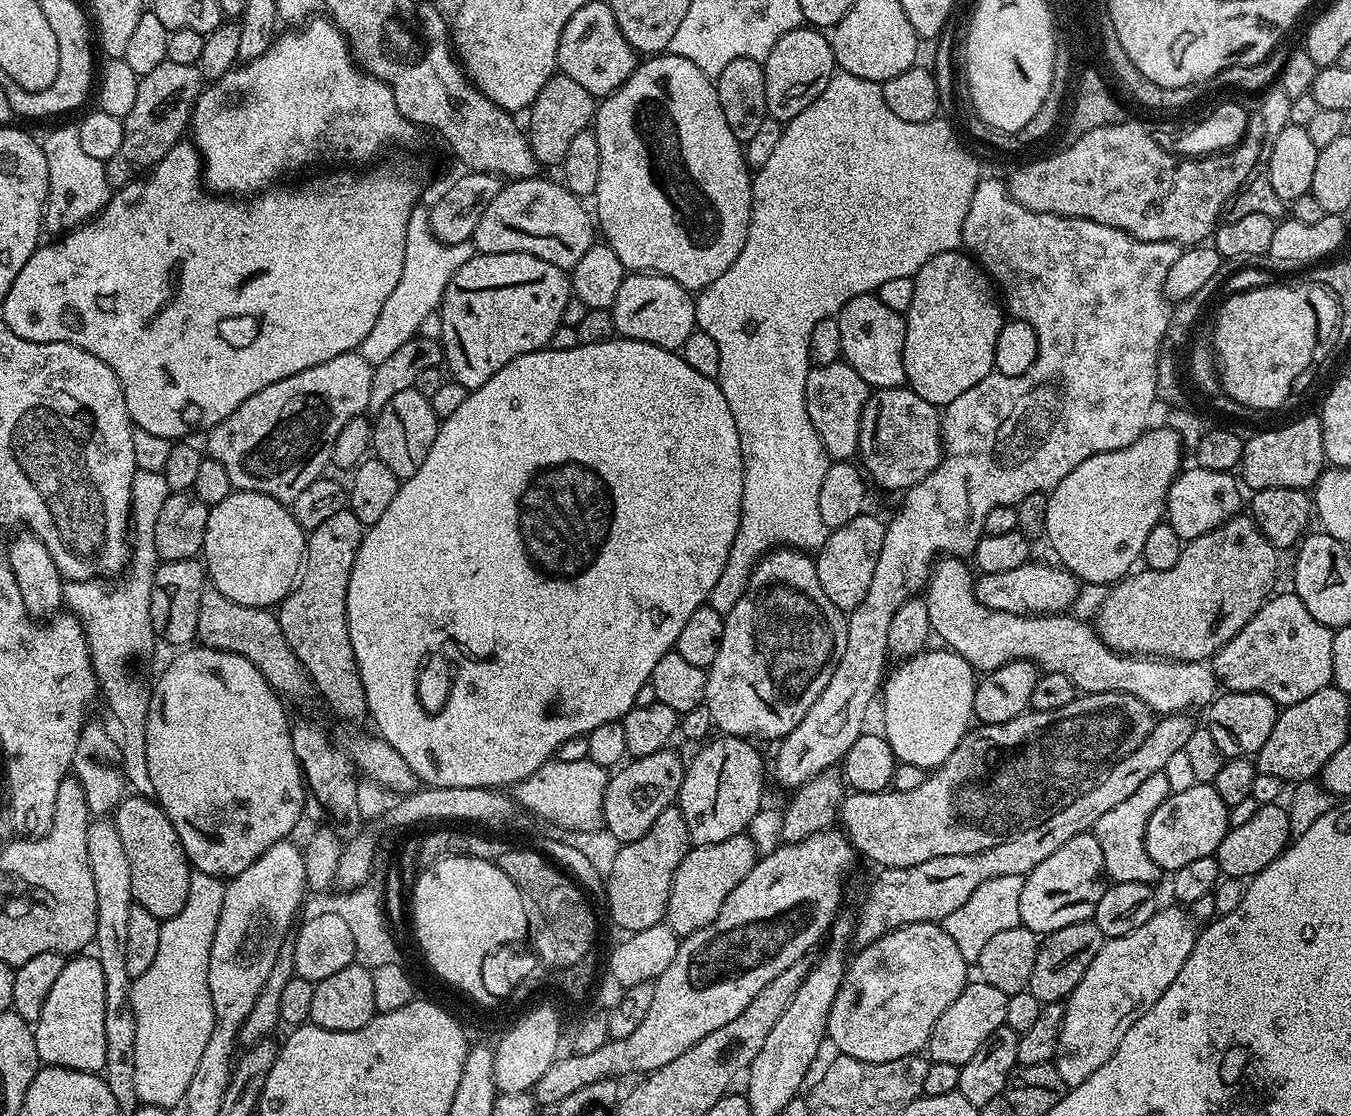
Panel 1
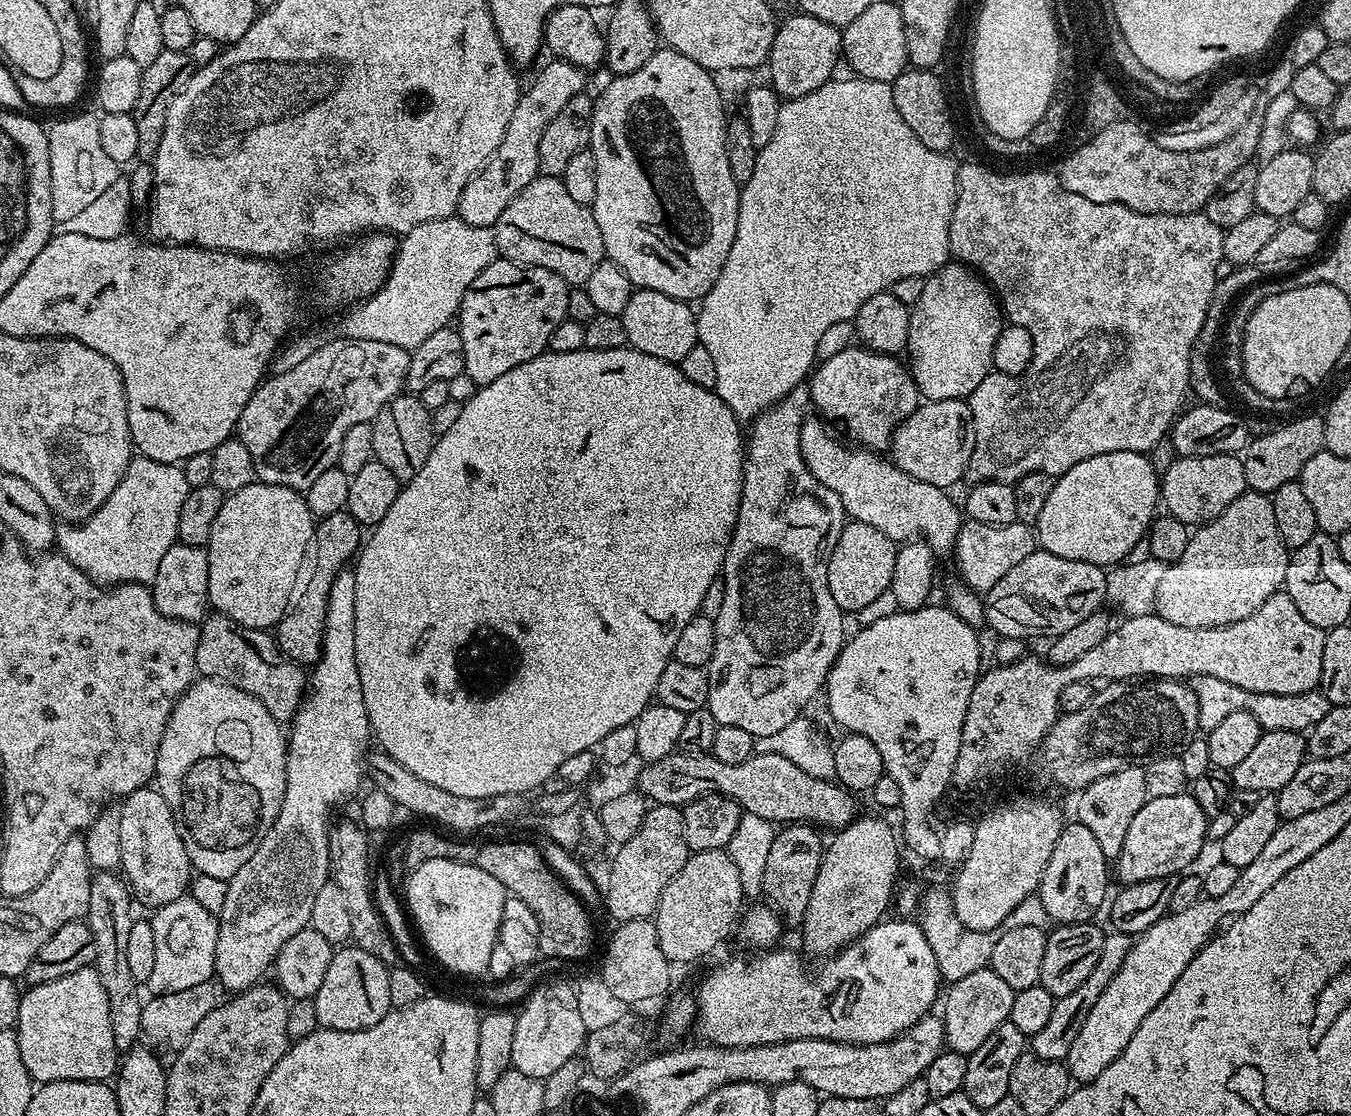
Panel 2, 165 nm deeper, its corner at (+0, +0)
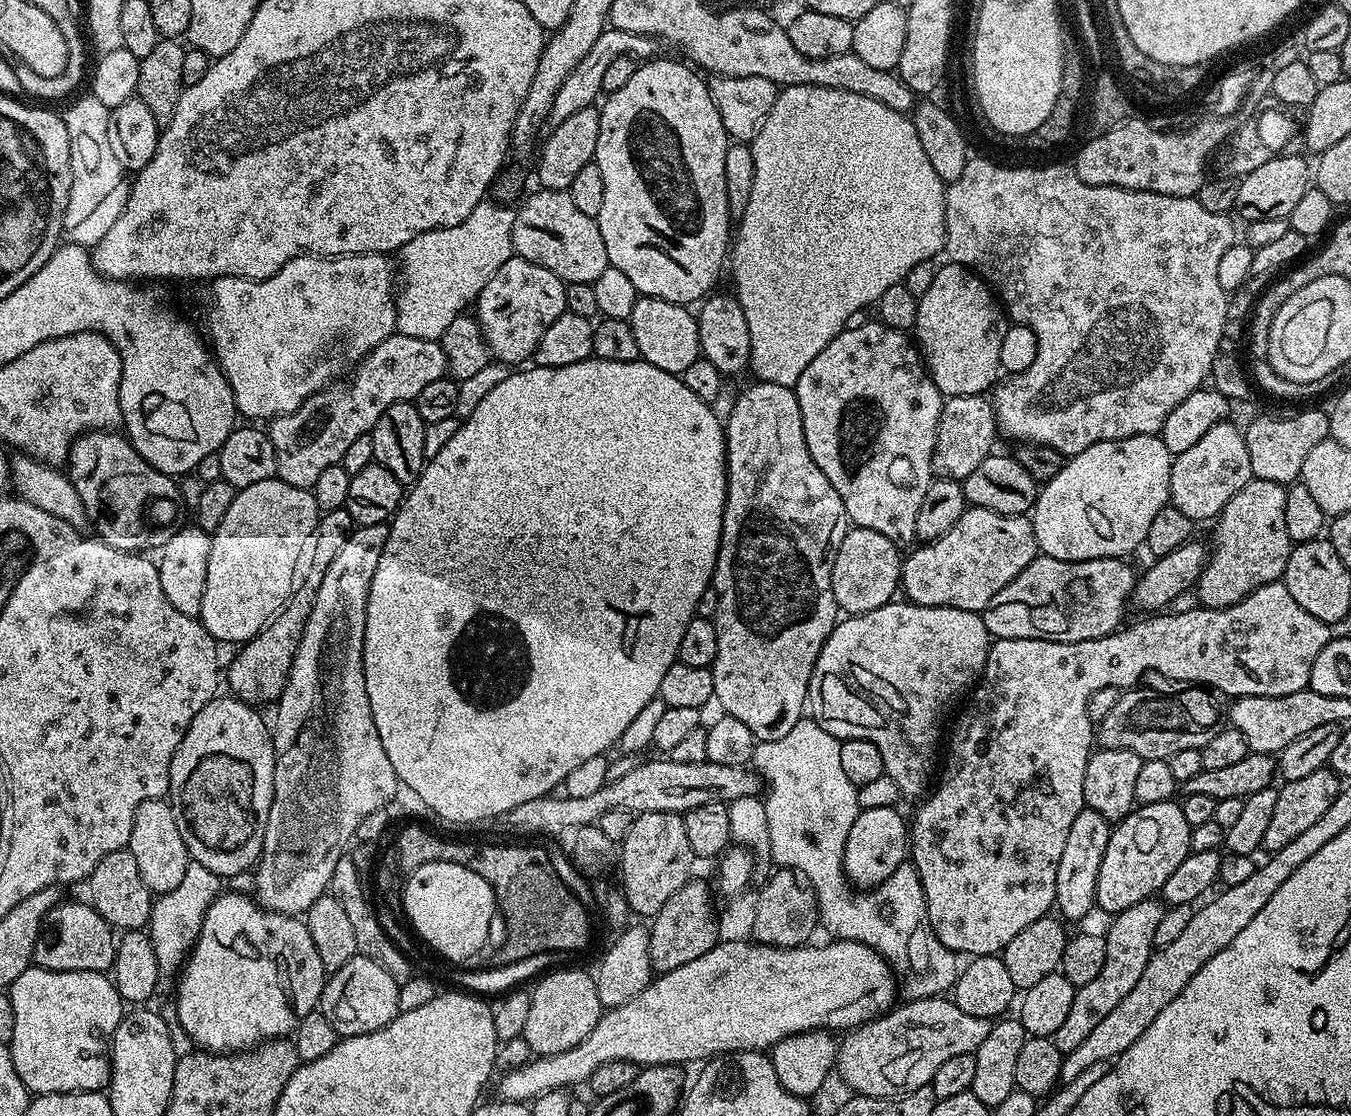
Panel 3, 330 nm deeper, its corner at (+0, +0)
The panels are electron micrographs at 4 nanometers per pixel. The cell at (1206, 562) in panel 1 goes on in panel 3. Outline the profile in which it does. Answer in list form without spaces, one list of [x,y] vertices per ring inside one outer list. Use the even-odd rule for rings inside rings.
[[[1252,479],[1216,517],[1214,527],[1216,533],[1212,536],[1208,559],[1204,566],[1194,591],[1199,603],[1205,608],[1229,608],[1246,598],[1258,586],[1277,583],[1283,577],[1286,570],[1286,562],[1290,558],[1294,547],[1290,534],[1286,531],[1286,494],[1288,488],[1278,482],[1266,482],[1265,480]]]

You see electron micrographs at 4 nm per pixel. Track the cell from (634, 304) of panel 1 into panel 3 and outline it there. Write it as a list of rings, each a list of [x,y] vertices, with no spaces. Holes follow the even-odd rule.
[[[640,296],[630,321],[634,338],[638,341],[640,359],[658,366],[658,370],[677,374],[683,374],[686,366],[690,366],[690,362],[701,359],[697,317],[693,313],[691,316],[688,312],[691,311],[685,305],[666,302],[662,298],[653,296]]]

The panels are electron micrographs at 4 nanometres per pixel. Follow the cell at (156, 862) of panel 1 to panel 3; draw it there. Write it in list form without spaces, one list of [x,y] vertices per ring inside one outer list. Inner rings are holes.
[[[164,798],[147,800],[142,802],[142,806],[138,806],[127,849],[138,866],[138,874],[142,874],[142,882],[146,882],[146,886],[154,894],[174,890],[174,886],[182,882],[186,866],[190,862],[188,847],[186,842],[182,842],[182,833],[178,831],[172,805]]]

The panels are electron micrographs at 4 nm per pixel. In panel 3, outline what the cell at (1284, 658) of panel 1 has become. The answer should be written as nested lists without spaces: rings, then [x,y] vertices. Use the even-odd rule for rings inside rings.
[[[1282,582],[1274,584],[1267,584],[1266,586],[1258,586],[1258,590],[1254,590],[1246,598],[1242,598],[1234,606],[1229,608],[1205,608],[1198,606],[1194,610],[1186,610],[1186,614],[1174,614],[1168,612],[1167,614],[1152,614],[1146,619],[1140,620],[1137,624],[1132,624],[1121,627],[1115,632],[1111,632],[1109,636],[1102,638],[1094,638],[1086,642],[1074,642],[1073,644],[1063,644],[1057,640],[1027,640],[1026,638],[1014,638],[1013,640],[997,640],[991,641],[988,657],[984,663],[984,671],[980,674],[978,683],[971,689],[970,697],[972,701],[968,704],[968,709],[961,714],[956,720],[956,729],[952,732],[952,741],[948,744],[948,761],[944,764],[944,773],[940,776],[940,785],[923,801],[924,805],[916,812],[916,817],[911,817],[910,820],[910,863],[915,868],[918,878],[922,882],[922,890],[926,898],[926,910],[930,918],[930,926],[932,933],[938,938],[938,942],[942,942],[942,946],[946,946],[949,952],[963,954],[965,957],[975,958],[977,956],[995,956],[1003,953],[1004,947],[1010,942],[1010,938],[1015,938],[1017,934],[1022,934],[1022,930],[1026,930],[1026,926],[1030,926],[1030,922],[1038,922],[1038,918],[1049,915],[1053,911],[1056,903],[1056,879],[1058,878],[1058,862],[1062,862],[1062,849],[1066,846],[1066,838],[1070,835],[1070,825],[1073,824],[1074,818],[1078,818],[1078,814],[1086,807],[1084,802],[1084,783],[1086,782],[1086,766],[1088,765],[1088,758],[1092,755],[1094,748],[1094,722],[1088,716],[1088,700],[1091,698],[1093,692],[1102,690],[1103,688],[1119,688],[1121,690],[1128,690],[1133,687],[1134,682],[1139,678],[1143,672],[1148,672],[1153,668],[1160,676],[1165,676],[1168,680],[1181,680],[1179,683],[1184,686],[1203,686],[1208,690],[1215,690],[1217,693],[1225,692],[1228,698],[1235,698],[1238,696],[1285,696],[1286,694],[1294,694],[1295,692],[1303,692],[1308,688],[1310,682],[1310,669],[1314,666],[1314,658],[1318,658],[1318,654],[1322,651],[1322,646],[1326,646],[1328,640],[1333,639],[1333,629],[1326,622],[1322,622],[1318,618],[1314,618],[1314,614],[1302,610],[1302,606],[1298,606],[1298,602],[1294,602],[1294,594],[1290,594],[1290,590],[1286,590],[1286,586]]]

